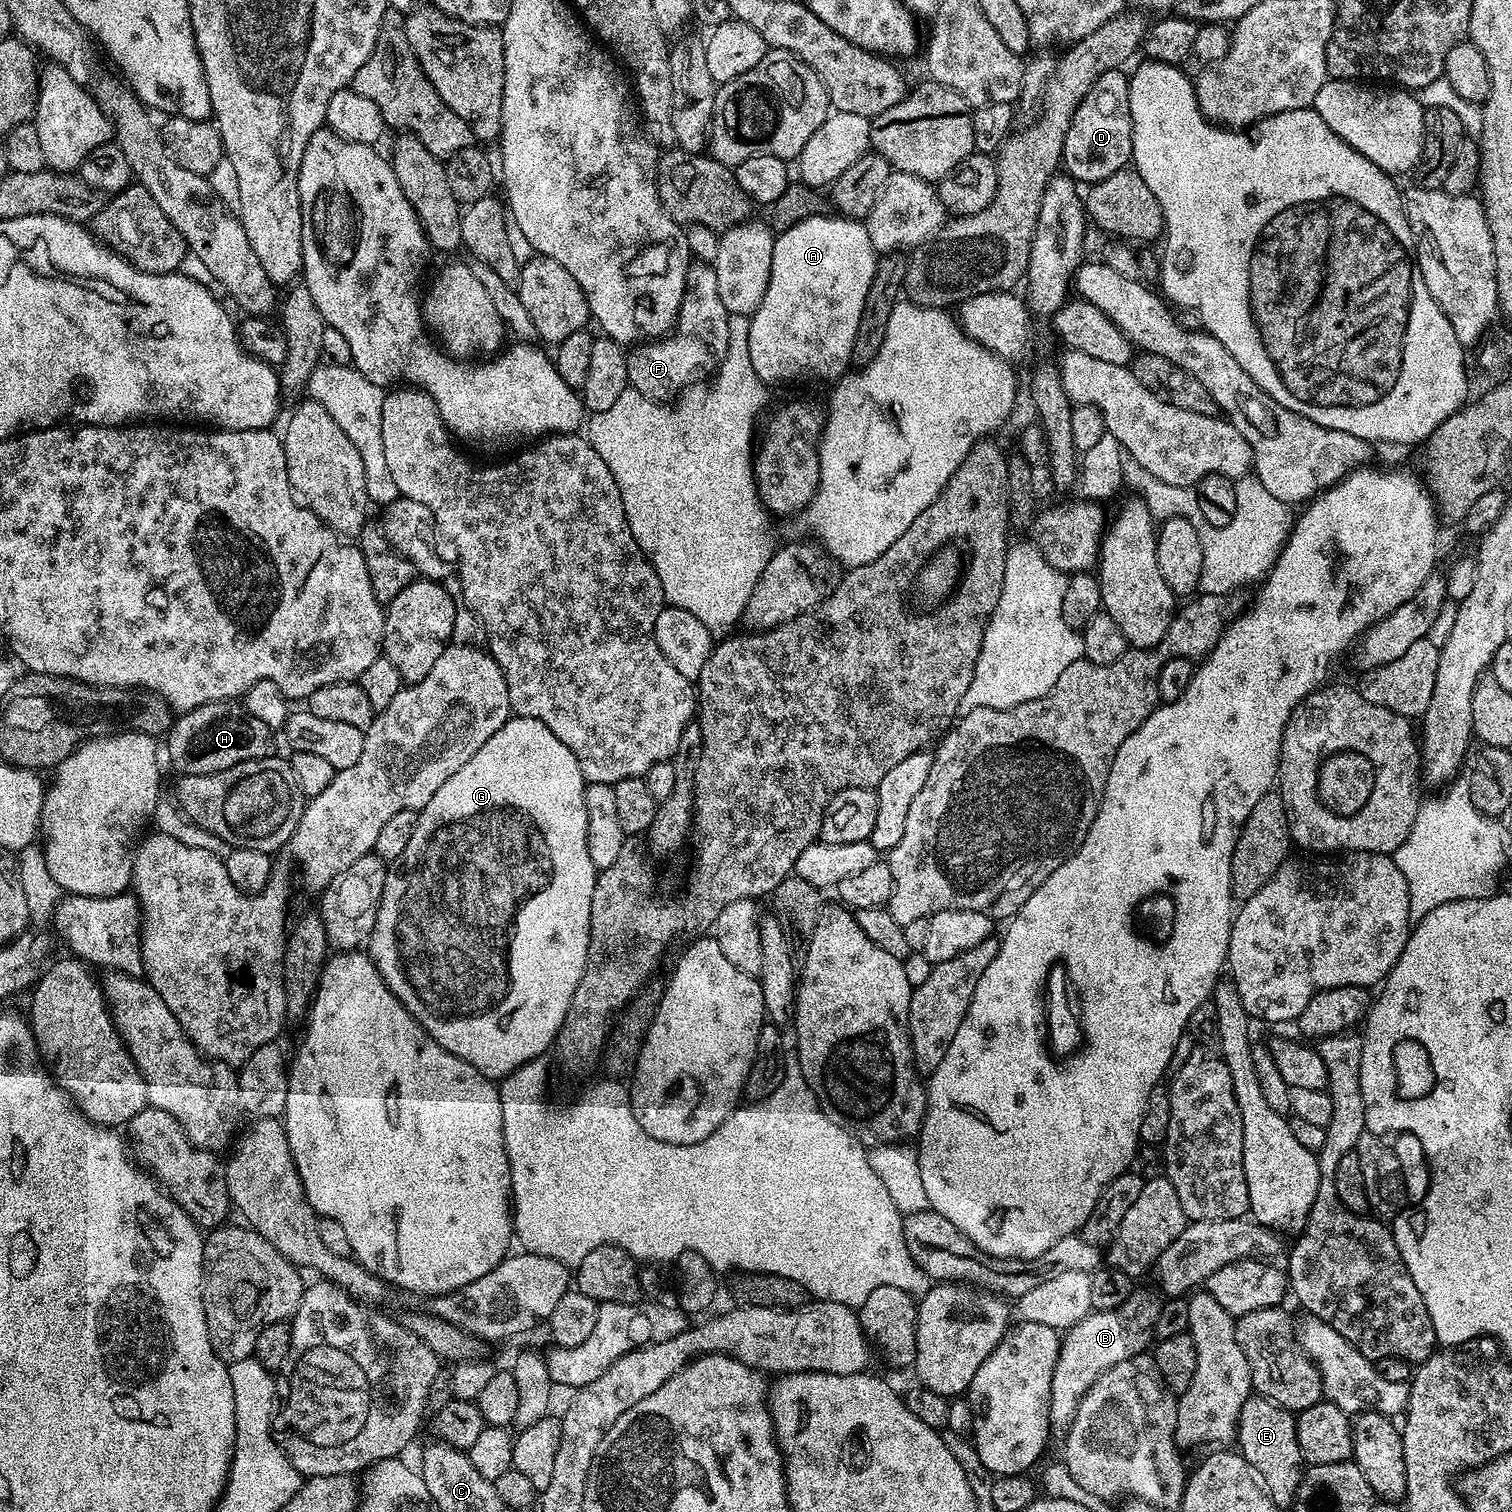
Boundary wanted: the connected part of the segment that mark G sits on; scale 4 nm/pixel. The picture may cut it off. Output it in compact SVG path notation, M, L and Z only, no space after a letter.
M513 715L442 786L438 786L438 794L430 798L425 808L419 809L418 826L414 826L414 834L410 834L410 843L402 850L400 857L389 867L386 878L386 890L382 892L382 902L378 908L378 918L374 922L374 930L368 939L366 951L376 963L376 969L382 974L386 986L406 1006L408 1013L424 1027L450 1054L473 1064L483 1076L493 1082L499 1082L514 1070L518 1070L526 1062L539 1060L544 1051L551 1049L556 1043L556 1035L564 1021L566 1010L570 1006L570 998L574 998L574 990L584 973L588 961L590 946L590 898L594 898L594 882L598 869L590 862L588 849L588 819L586 818L586 781L578 766L578 758L542 722L534 718Z

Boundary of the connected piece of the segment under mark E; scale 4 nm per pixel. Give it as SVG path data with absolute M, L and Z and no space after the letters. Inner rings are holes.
M1256 1394L1242 1406L1238 1425L1238 1452L1255 1475L1266 1482L1266 1492L1276 1502L1291 1501L1298 1491L1291 1470L1280 1468L1280 1464L1296 1464L1302 1460L1296 1441L1296 1416L1284 1411L1288 1410L1281 1410L1273 1401Z

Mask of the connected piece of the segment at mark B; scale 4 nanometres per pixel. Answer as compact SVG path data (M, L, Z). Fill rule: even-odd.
M1127 1300L1114 1310L1093 1310L1086 1318L1082 1318L1082 1322L1063 1333L1050 1386L1048 1430L1053 1437L1063 1438L1068 1435L1082 1398L1090 1390L1090 1386L1094 1386L1099 1376L1118 1366L1118 1362L1136 1360L1139 1352L1147 1350L1148 1343L1150 1348L1156 1330L1156 1312L1131 1312L1133 1306L1133 1301Z

